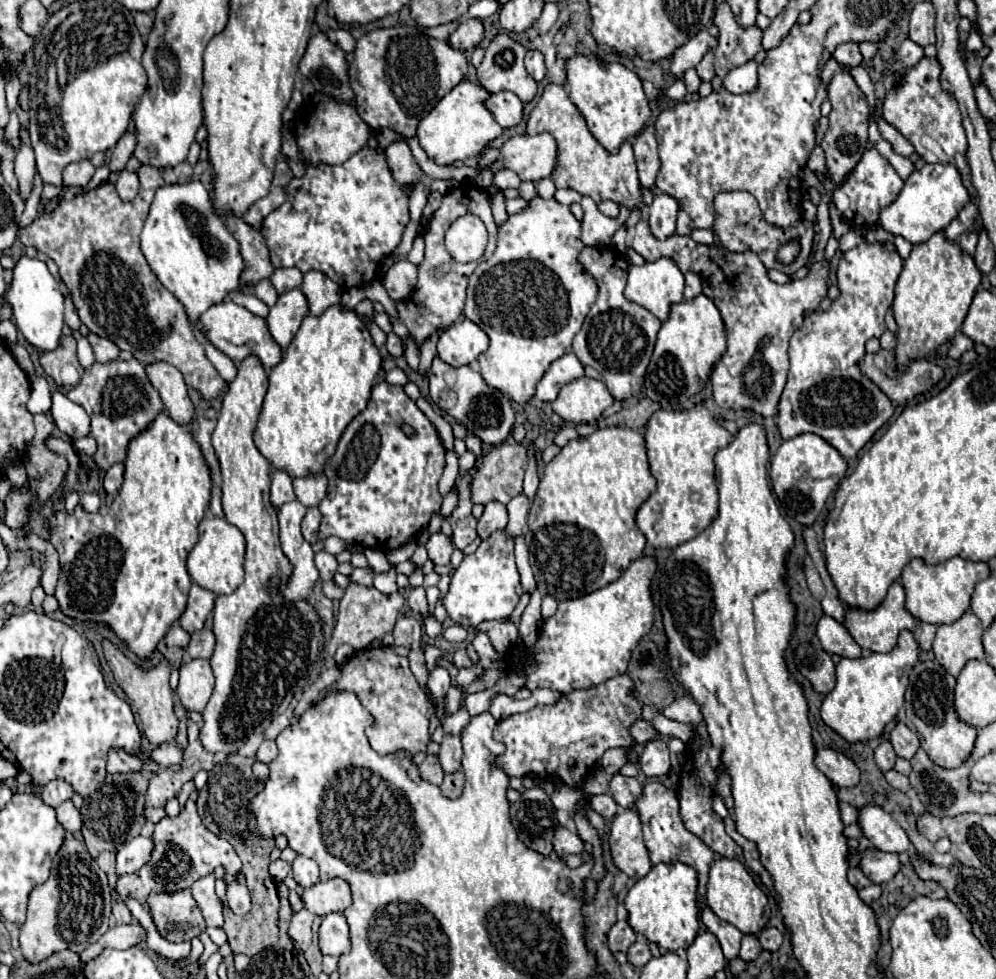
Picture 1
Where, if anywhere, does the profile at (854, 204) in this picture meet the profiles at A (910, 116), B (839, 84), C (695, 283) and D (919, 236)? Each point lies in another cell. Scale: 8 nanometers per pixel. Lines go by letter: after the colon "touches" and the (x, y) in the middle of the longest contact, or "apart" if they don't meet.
A: apart
B: touches (853, 167)
C: apart
D: touches (891, 203)

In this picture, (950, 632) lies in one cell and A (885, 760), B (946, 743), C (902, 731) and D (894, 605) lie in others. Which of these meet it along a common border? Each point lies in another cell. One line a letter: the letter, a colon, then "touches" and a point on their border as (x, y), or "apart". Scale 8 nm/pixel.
A: apart
B: touches (942, 666)
C: apart
D: apart

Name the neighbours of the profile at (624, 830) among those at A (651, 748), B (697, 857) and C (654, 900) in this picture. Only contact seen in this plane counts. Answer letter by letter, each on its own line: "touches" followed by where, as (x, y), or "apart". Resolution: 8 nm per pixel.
A: apart
B: touches (642, 835)
C: touches (645, 874)

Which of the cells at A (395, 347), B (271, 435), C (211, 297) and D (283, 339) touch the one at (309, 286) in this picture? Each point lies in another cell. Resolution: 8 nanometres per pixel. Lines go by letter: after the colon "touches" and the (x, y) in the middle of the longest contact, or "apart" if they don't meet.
A: apart
B: touches (324, 310)
C: apart
D: touches (307, 299)

